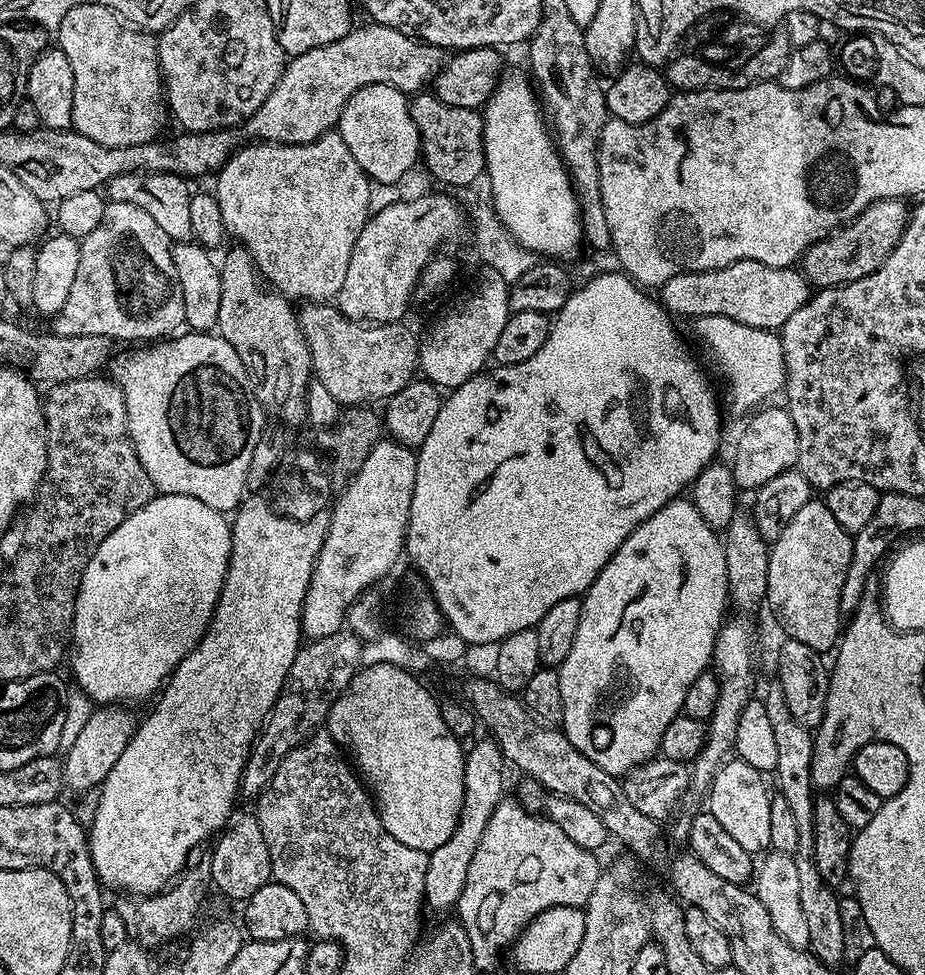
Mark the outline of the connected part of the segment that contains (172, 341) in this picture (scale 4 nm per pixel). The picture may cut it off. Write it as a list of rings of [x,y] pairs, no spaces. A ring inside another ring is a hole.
[[[191,330],[185,331],[180,335],[177,335],[175,338],[161,339],[151,346],[137,347],[140,348],[137,352],[128,352],[125,356],[117,355],[111,361],[110,369],[112,368],[112,373],[110,373],[110,376],[124,395],[126,414],[128,415],[128,436],[132,439],[132,445],[138,454],[138,462],[142,462],[146,474],[150,474],[153,489],[157,493],[166,496],[182,494],[190,498],[198,498],[198,502],[206,502],[206,506],[210,506],[214,510],[225,514],[232,514],[235,513],[236,509],[240,507],[245,499],[248,486],[246,470],[250,470],[250,457],[254,455],[254,446],[258,446],[258,438],[265,430],[266,413],[260,407],[256,395],[252,393],[248,375],[242,366],[242,358],[238,358],[234,346],[230,346],[230,342],[226,342],[226,338],[222,338],[219,334],[213,334],[212,332],[194,332]]]

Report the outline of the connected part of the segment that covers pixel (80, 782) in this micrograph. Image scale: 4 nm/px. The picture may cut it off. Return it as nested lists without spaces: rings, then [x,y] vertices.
[[[100,706],[90,714],[90,722],[82,726],[78,738],[74,738],[74,746],[70,746],[63,753],[64,782],[69,789],[76,792],[84,792],[87,788],[99,789],[104,783],[106,774],[114,770],[114,762],[122,758],[122,750],[130,742],[130,738],[136,733],[137,717],[123,712],[120,706]]]

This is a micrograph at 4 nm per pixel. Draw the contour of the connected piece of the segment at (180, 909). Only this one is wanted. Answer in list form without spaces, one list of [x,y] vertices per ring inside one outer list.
[[[197,850],[188,857],[183,872],[164,891],[156,892],[153,896],[120,898],[124,900],[114,904],[114,911],[122,914],[128,939],[143,944],[149,950],[156,950],[159,944],[178,939],[191,926],[204,904],[204,895],[212,887],[212,853],[208,850]]]

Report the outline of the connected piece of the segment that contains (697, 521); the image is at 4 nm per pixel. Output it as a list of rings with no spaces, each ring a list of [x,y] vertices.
[[[677,498],[672,500],[662,510],[658,510],[646,522],[642,522],[622,542],[620,549],[606,562],[606,566],[598,574],[598,578],[588,587],[582,596],[582,618],[578,622],[578,634],[574,634],[574,646],[570,646],[570,654],[566,654],[566,662],[562,662],[558,669],[560,673],[560,685],[562,686],[562,710],[564,711],[564,722],[562,731],[568,737],[568,741],[594,766],[602,766],[611,776],[620,778],[631,768],[637,768],[647,760],[653,759],[660,752],[662,734],[666,732],[666,726],[675,716],[684,711],[684,699],[686,690],[690,690],[694,678],[698,674],[709,671],[712,663],[712,651],[717,634],[720,633],[720,625],[726,619],[724,607],[729,607],[728,599],[728,575],[726,574],[726,554],[721,537],[717,529],[702,522],[702,514],[692,504],[691,499]]]

